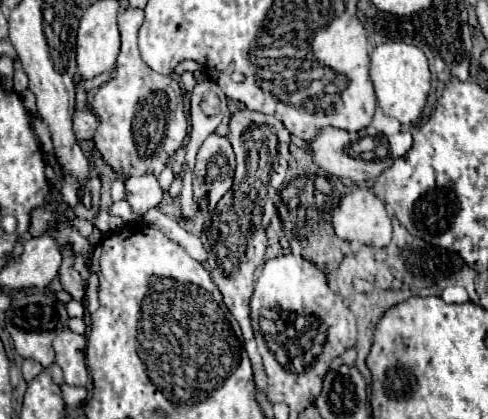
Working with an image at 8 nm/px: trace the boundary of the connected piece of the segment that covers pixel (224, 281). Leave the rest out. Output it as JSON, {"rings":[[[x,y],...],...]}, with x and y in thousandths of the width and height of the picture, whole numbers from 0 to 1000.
{"rings":[[[502,258],[473,277],[465,329],[473,334],[486,377],[477,444],[436,501],[436,530],[412,573],[428,606],[424,635],[436,659],[436,673],[453,692],[461,730],[469,735],[469,745],[482,754],[498,788],[502,831],[523,883],[527,936],[539,936],[547,897],[539,888],[535,850],[527,840],[523,802],[510,768],[510,711],[518,702],[518,649],[543,616],[547,592],[543,544],[555,516],[568,506],[559,468],[568,463],[568,449],[580,439],[588,411],[592,310],[564,277],[547,277]]]}

